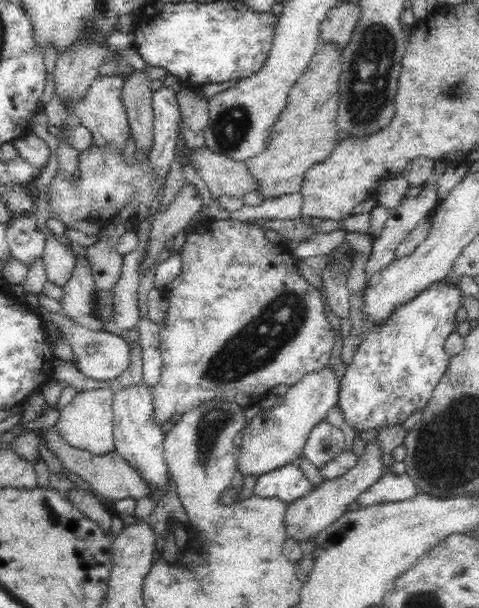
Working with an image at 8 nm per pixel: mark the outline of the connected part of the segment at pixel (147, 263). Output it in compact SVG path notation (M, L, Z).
M185 183L168 209L160 213L151 225L148 246L144 249L145 254L142 255L138 267L141 274L158 263L158 257L168 248L170 238L183 234L186 225L190 225L194 213L200 207L202 196L192 184Z

